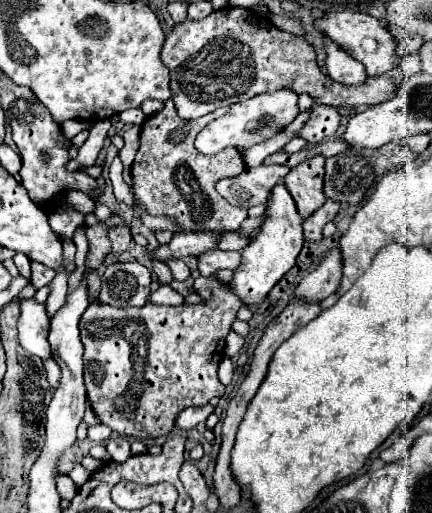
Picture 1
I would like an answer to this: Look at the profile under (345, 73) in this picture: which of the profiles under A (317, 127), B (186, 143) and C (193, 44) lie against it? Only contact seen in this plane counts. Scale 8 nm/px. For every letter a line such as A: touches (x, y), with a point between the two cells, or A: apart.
A: apart
B: apart
C: touches (345, 83)

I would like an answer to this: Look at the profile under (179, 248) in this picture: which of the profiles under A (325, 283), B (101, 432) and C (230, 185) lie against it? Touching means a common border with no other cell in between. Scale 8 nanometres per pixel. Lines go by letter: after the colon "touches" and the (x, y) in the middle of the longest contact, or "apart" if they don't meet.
A: apart
B: apart
C: apart

